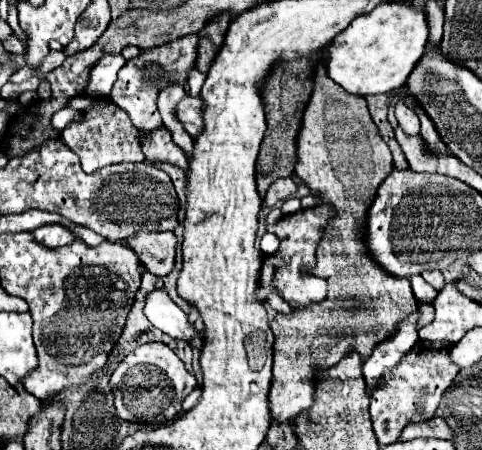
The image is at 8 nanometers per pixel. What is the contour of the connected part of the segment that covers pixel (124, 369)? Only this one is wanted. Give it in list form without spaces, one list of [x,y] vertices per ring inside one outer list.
[[[150,342],[130,352],[110,378],[118,416],[142,424],[168,422],[180,414],[182,400],[196,388],[196,378],[184,368],[184,362],[162,342]]]

